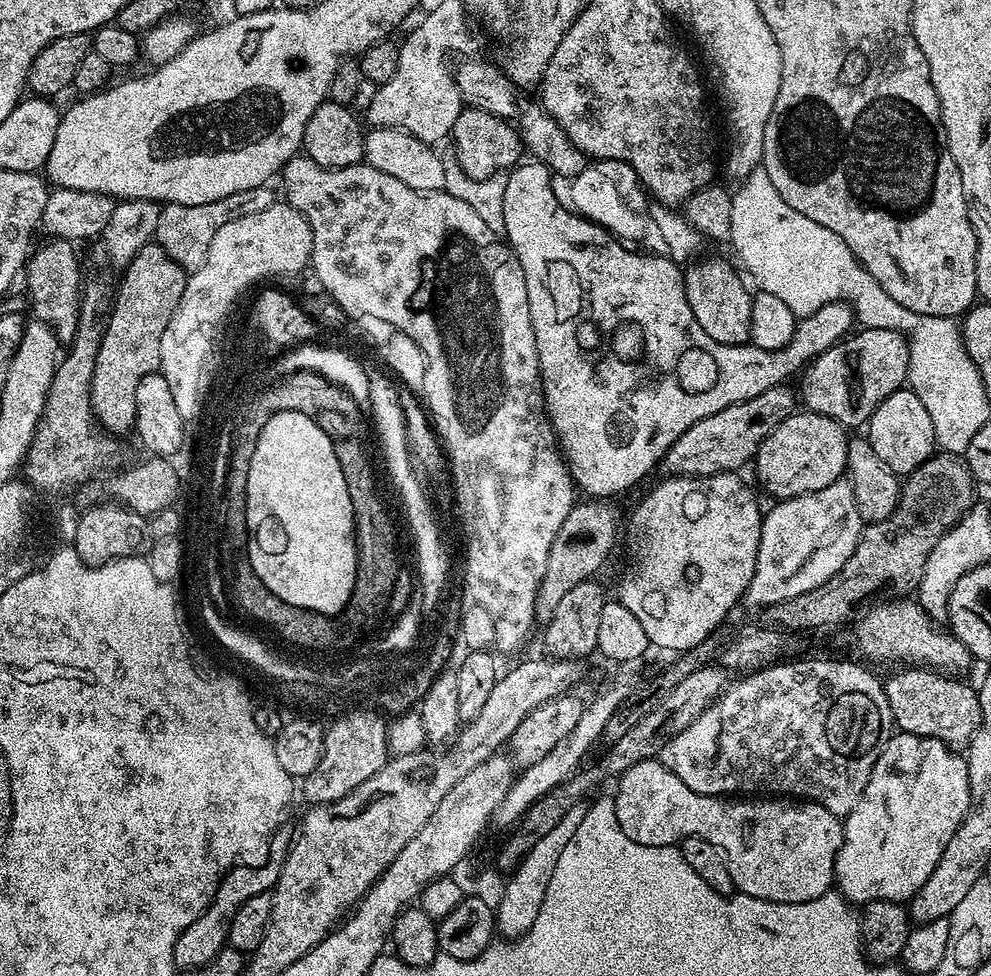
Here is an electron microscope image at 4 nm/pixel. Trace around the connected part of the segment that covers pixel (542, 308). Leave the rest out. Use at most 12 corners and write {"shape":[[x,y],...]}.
{"shape":[[507,173],[548,421],[572,483],[612,498],[702,422],[644,392],[714,342],[681,265]]}

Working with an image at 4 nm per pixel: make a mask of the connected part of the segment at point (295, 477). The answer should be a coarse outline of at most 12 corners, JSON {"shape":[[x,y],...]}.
{"shape":[[276,412],[246,460],[246,559],[338,617],[356,522],[334,441]]}

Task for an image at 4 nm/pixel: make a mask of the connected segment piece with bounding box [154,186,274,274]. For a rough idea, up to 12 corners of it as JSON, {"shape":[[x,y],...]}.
{"shape":[[271,187],[202,206],[164,204],[155,243],[185,273],[206,262],[214,234],[274,202]]}

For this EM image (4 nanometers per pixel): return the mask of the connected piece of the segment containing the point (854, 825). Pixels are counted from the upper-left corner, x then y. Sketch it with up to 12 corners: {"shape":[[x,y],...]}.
{"shape":[[893,735],[842,820],[845,900],[904,904],[970,806],[968,762]]}

